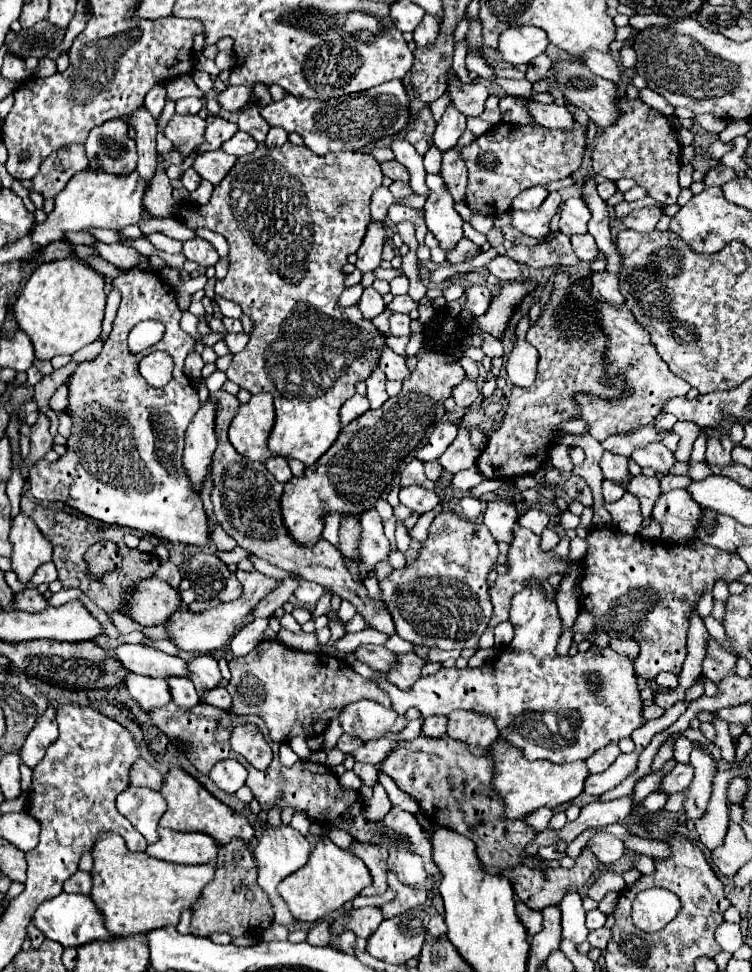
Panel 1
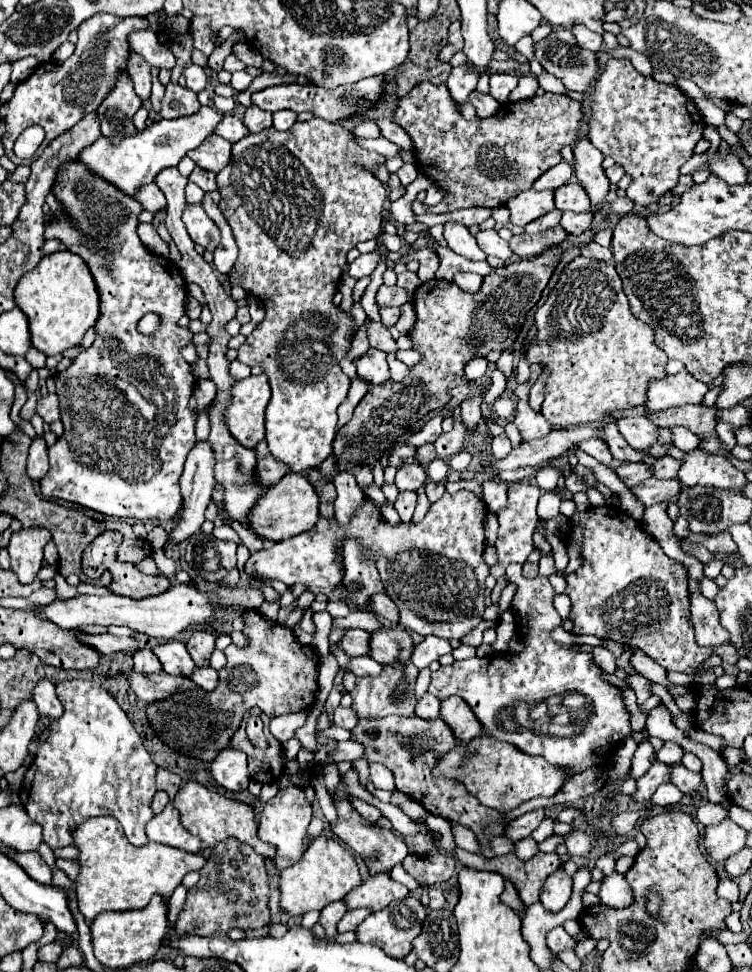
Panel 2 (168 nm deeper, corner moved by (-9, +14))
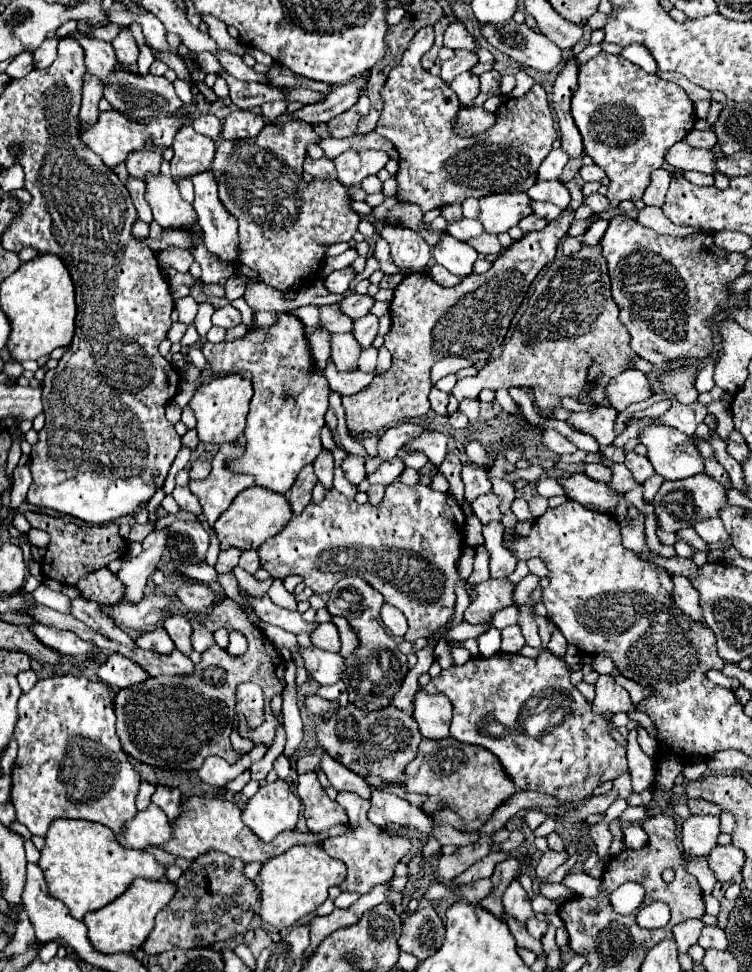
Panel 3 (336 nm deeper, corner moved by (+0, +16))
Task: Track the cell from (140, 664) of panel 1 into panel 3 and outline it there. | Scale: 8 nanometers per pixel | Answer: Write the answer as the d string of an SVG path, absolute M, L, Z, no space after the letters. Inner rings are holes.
M33 622L27 628L29 628L29 632L33 632L37 636L37 640L41 644L45 644L51 650L57 650L59 654L87 654L93 650L91 644L85 644L79 636L73 636L73 632L53 630L39 622Z

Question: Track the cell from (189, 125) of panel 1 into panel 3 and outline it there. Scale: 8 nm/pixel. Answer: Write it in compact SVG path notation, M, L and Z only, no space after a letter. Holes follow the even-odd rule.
M127 68L115 70L107 76L107 82L103 86L103 96L109 100L113 110L117 110L121 116L125 116L127 120L133 120L133 122L149 120L149 118L155 118L155 116L161 116L161 114L171 116L183 106L183 102L175 94L173 84L167 78L153 76L153 74L141 76L141 74L127 70Z

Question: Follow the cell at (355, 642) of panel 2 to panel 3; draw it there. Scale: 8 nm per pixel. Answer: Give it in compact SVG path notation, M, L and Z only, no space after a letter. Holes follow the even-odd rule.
M325 622L325 624L319 624L311 634L311 644L313 648L321 648L321 650L327 650L327 652L337 652L339 650L339 632L337 628L333 628L333 622Z

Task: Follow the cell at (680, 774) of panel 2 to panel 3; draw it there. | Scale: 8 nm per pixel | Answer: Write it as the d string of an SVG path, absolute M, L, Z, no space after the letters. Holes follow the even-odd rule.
M635 730L627 736L627 764L629 764L629 776L633 784L633 792L641 792L645 788L651 788L657 776L655 760L643 754L643 750L637 744Z

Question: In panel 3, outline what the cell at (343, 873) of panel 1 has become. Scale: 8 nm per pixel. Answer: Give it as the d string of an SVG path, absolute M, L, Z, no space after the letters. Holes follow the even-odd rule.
M293 846L273 860L267 860L259 872L259 916L265 924L277 930L295 926L301 918L313 914L327 900L327 888L339 886L345 880L345 864L327 856L321 846Z

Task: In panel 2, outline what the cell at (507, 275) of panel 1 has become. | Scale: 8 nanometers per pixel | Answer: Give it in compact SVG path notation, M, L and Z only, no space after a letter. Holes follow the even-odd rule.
M480 230L476 234L476 242L478 246L488 254L488 256L498 256L502 260L510 260L514 256L514 252L510 250L508 242L502 240L494 230Z

